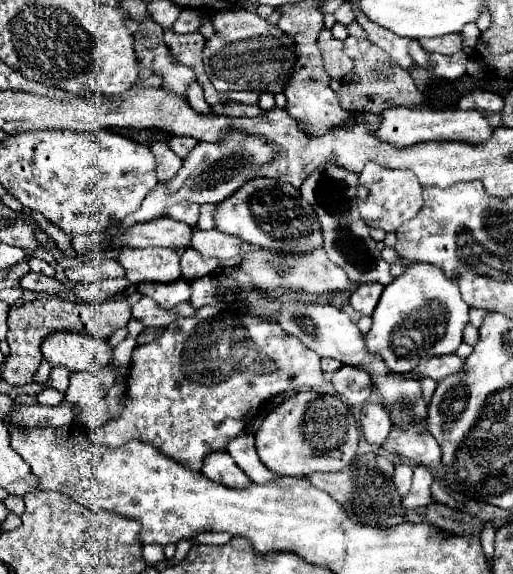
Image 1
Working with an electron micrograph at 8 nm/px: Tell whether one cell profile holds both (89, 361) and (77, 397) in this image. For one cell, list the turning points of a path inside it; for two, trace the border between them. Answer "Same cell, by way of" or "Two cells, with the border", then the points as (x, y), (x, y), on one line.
Two cells, with the border (71, 374), (77, 372), (84, 372), (90, 373), (90, 375), (97, 375), (101, 370), (104, 370), (111, 363)

